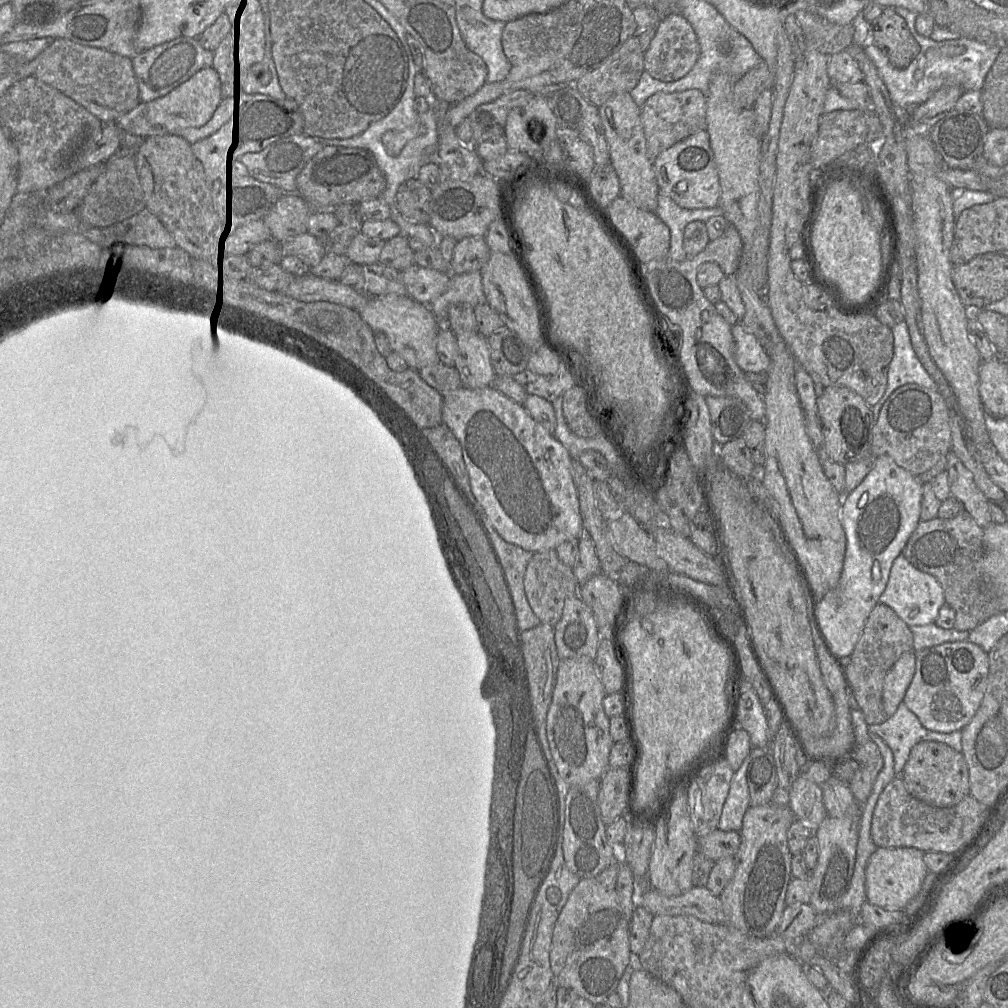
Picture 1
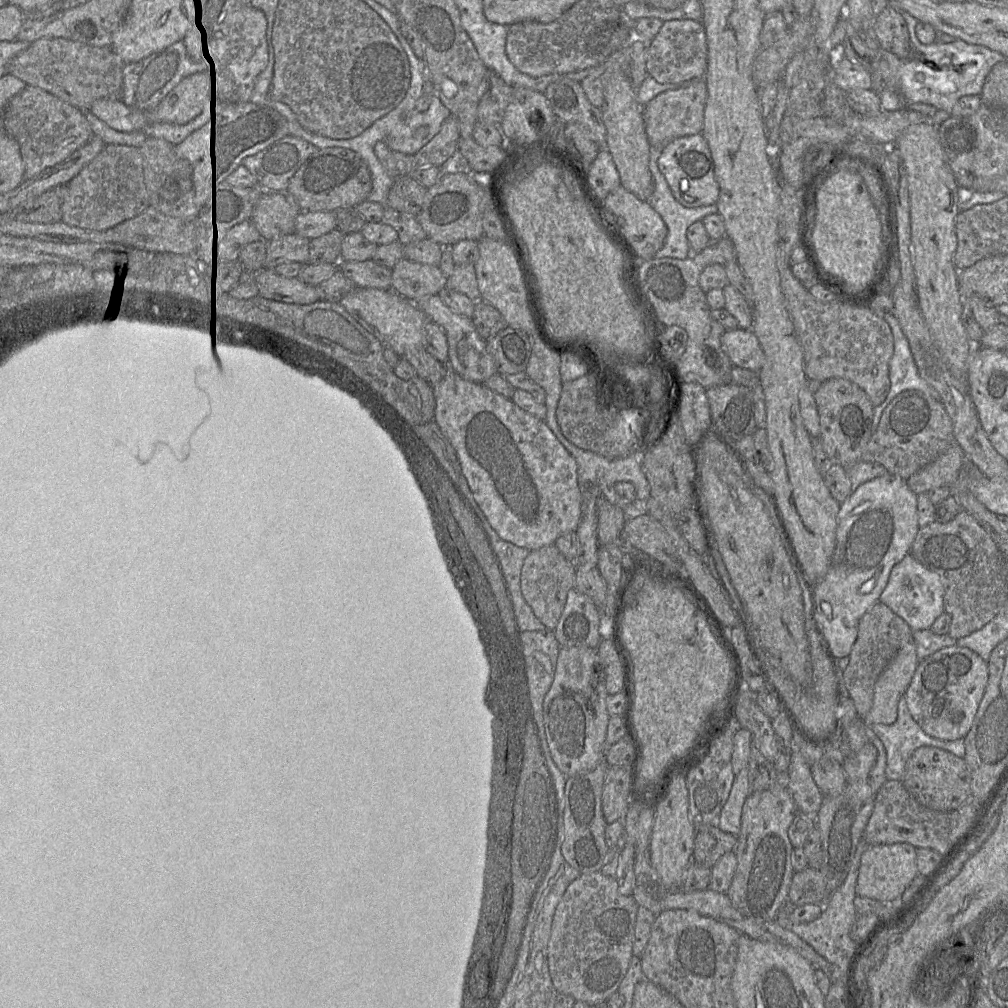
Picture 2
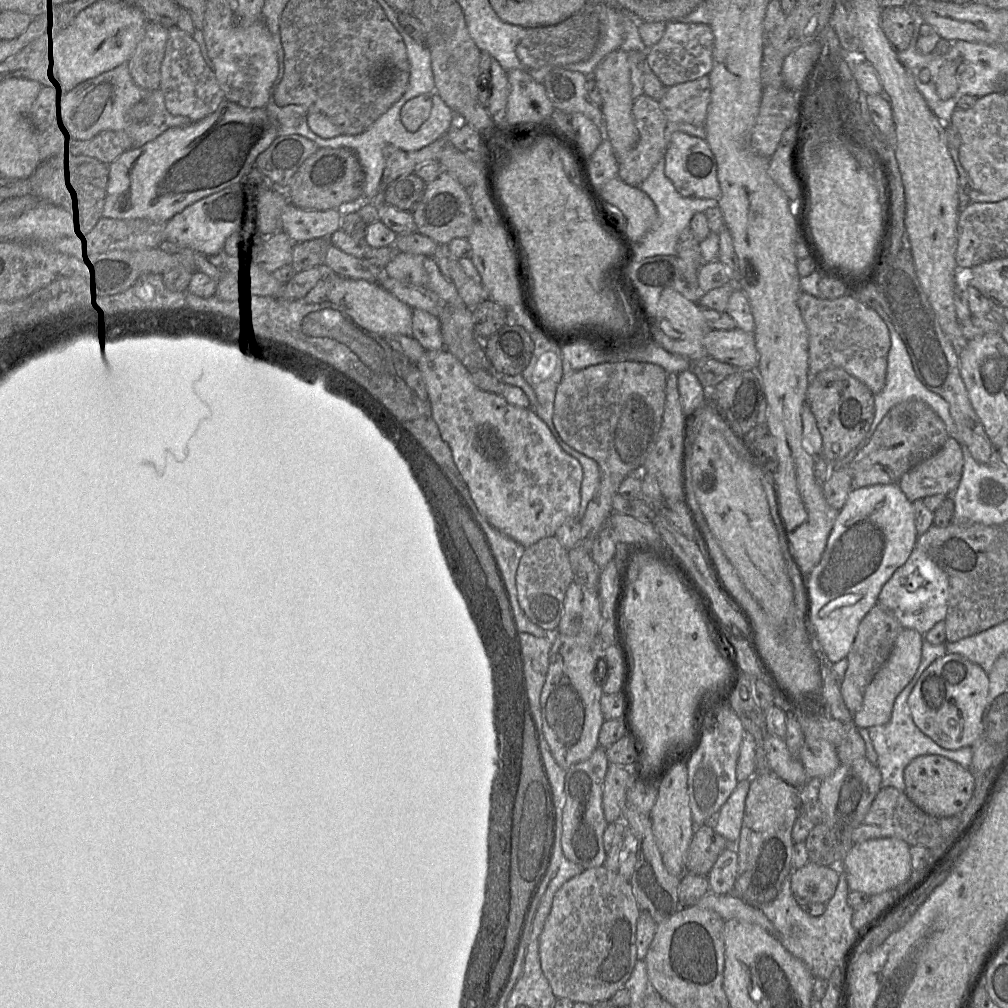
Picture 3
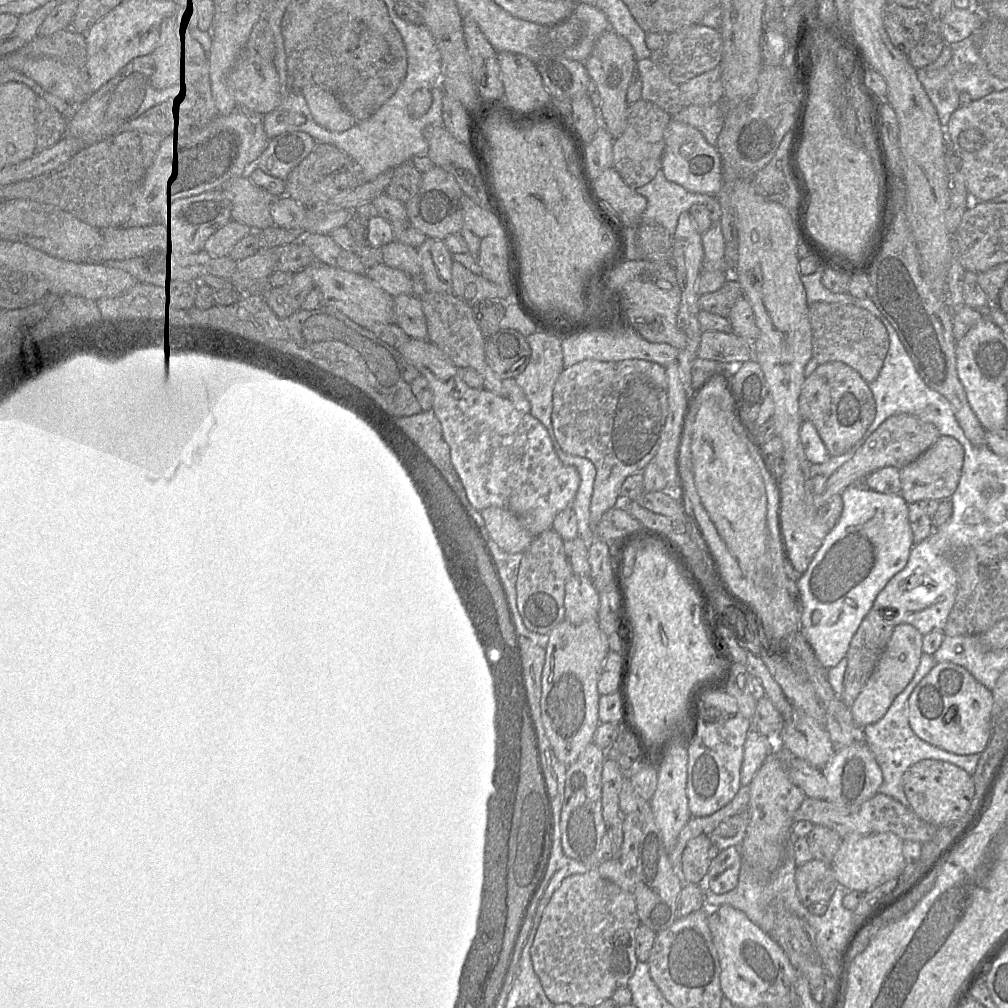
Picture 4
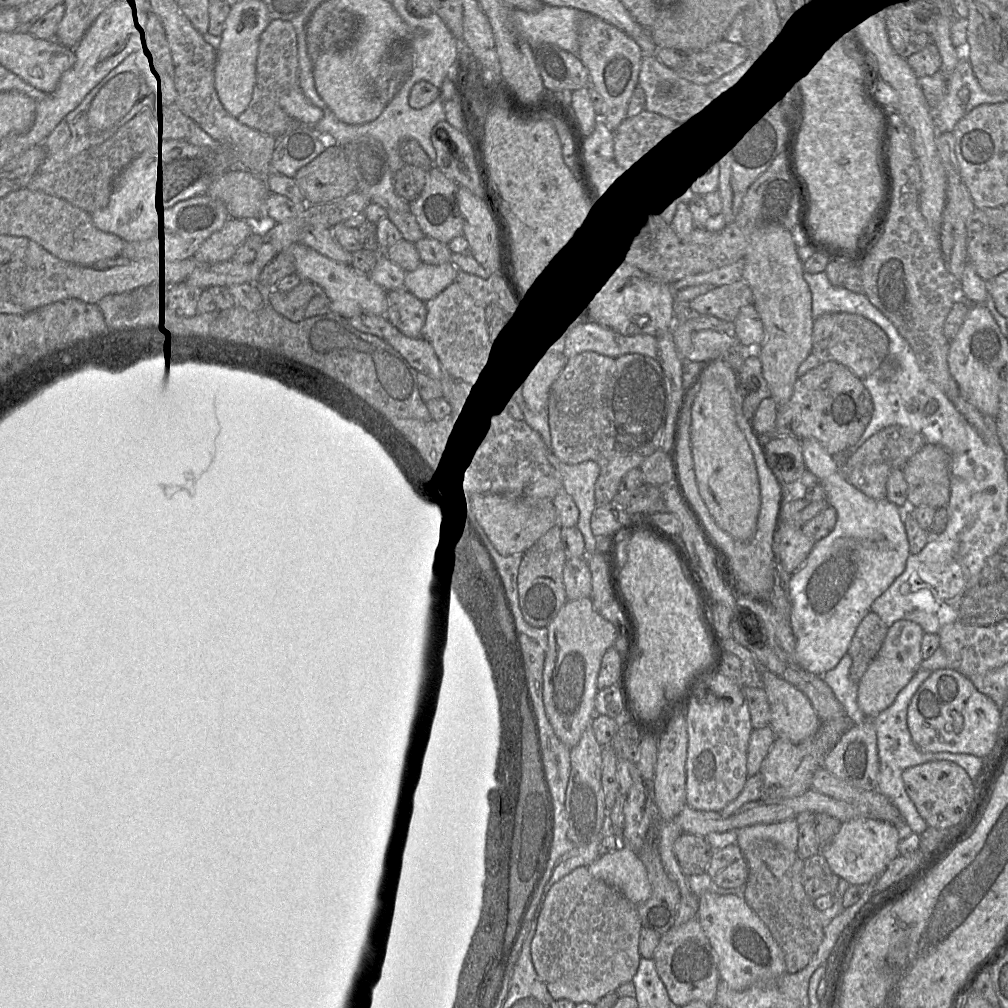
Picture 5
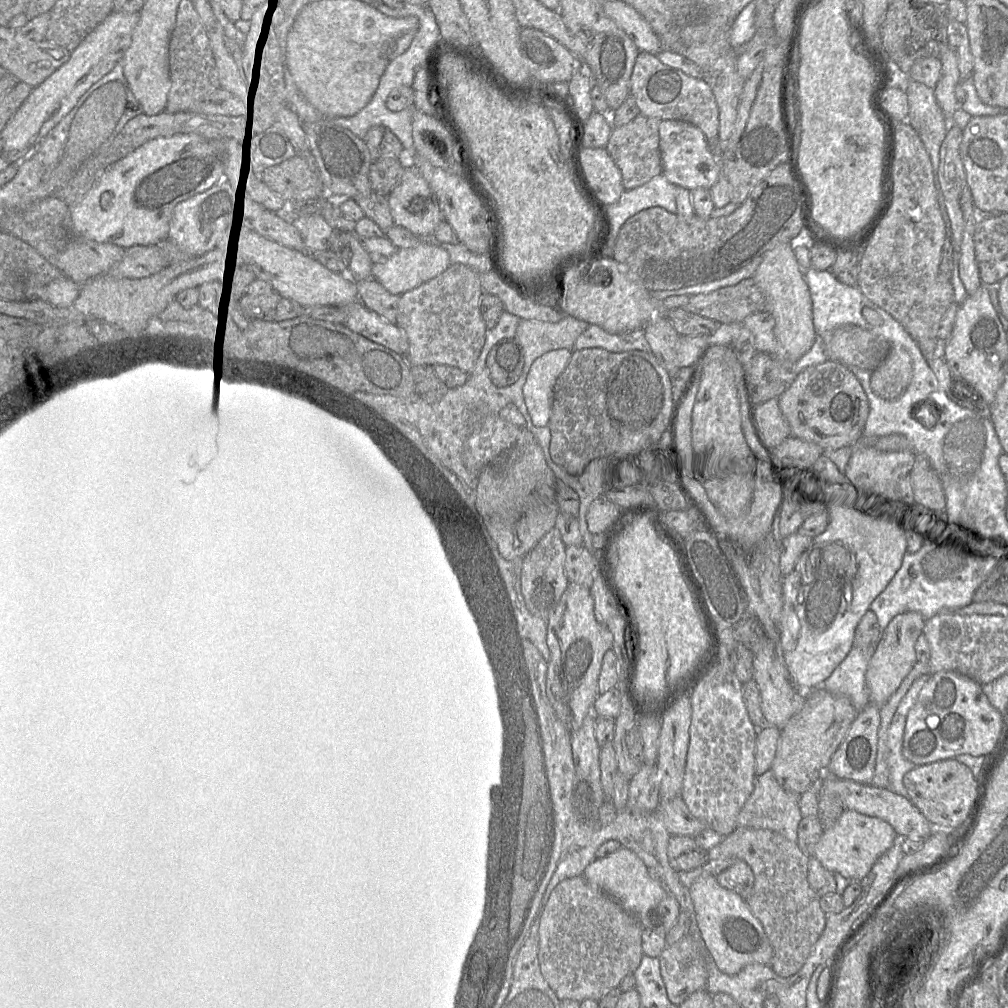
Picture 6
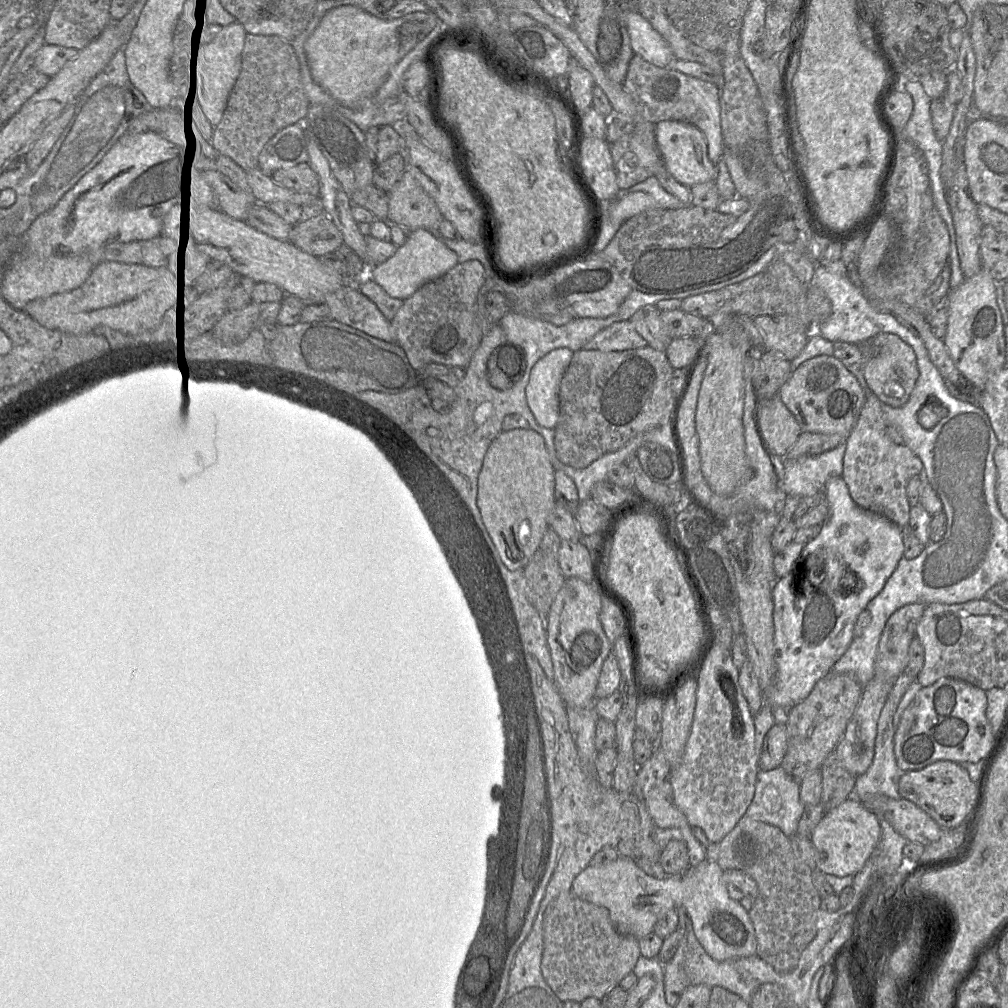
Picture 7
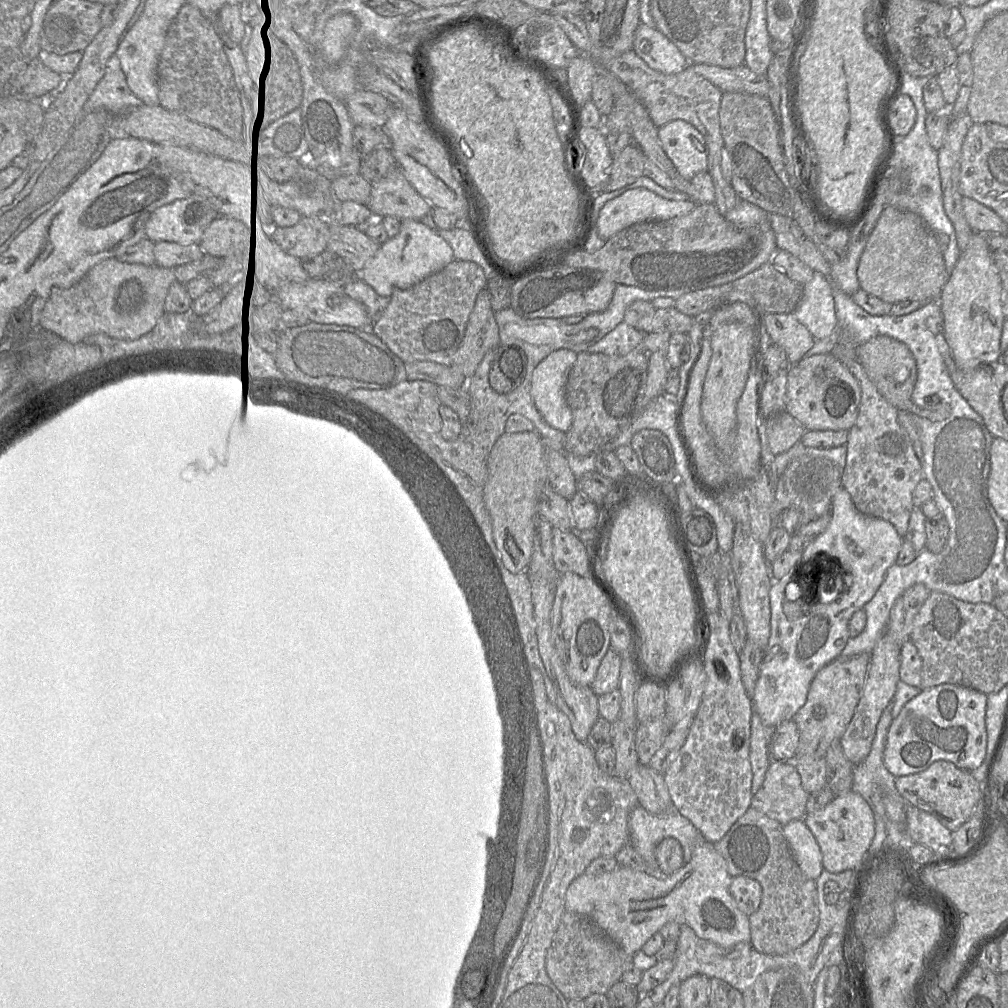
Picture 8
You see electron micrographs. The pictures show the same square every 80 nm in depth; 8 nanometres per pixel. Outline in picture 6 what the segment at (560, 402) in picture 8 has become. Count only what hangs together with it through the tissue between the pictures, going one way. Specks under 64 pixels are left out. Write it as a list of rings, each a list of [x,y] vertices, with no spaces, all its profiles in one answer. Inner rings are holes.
[[[564,348],[552,350],[537,358],[531,366],[523,395],[528,412],[537,427],[549,424],[554,385],[566,369],[572,353],[572,350]]]

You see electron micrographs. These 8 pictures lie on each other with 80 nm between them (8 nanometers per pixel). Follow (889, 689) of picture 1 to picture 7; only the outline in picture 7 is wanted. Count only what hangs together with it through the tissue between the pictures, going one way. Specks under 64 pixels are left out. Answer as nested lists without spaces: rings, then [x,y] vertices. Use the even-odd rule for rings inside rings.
[[[915,602],[896,610],[882,632],[875,662],[875,677],[896,680],[909,661],[909,645],[916,636],[916,627],[926,605]]]

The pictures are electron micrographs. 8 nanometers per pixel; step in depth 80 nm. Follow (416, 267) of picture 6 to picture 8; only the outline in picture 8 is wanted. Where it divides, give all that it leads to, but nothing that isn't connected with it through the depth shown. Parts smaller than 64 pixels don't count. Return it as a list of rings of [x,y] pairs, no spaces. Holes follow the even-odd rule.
[[[420,220],[401,221],[399,233],[381,245],[366,263],[360,278],[380,296],[391,297],[397,290],[409,289],[430,275],[444,269],[454,259],[450,244]]]

